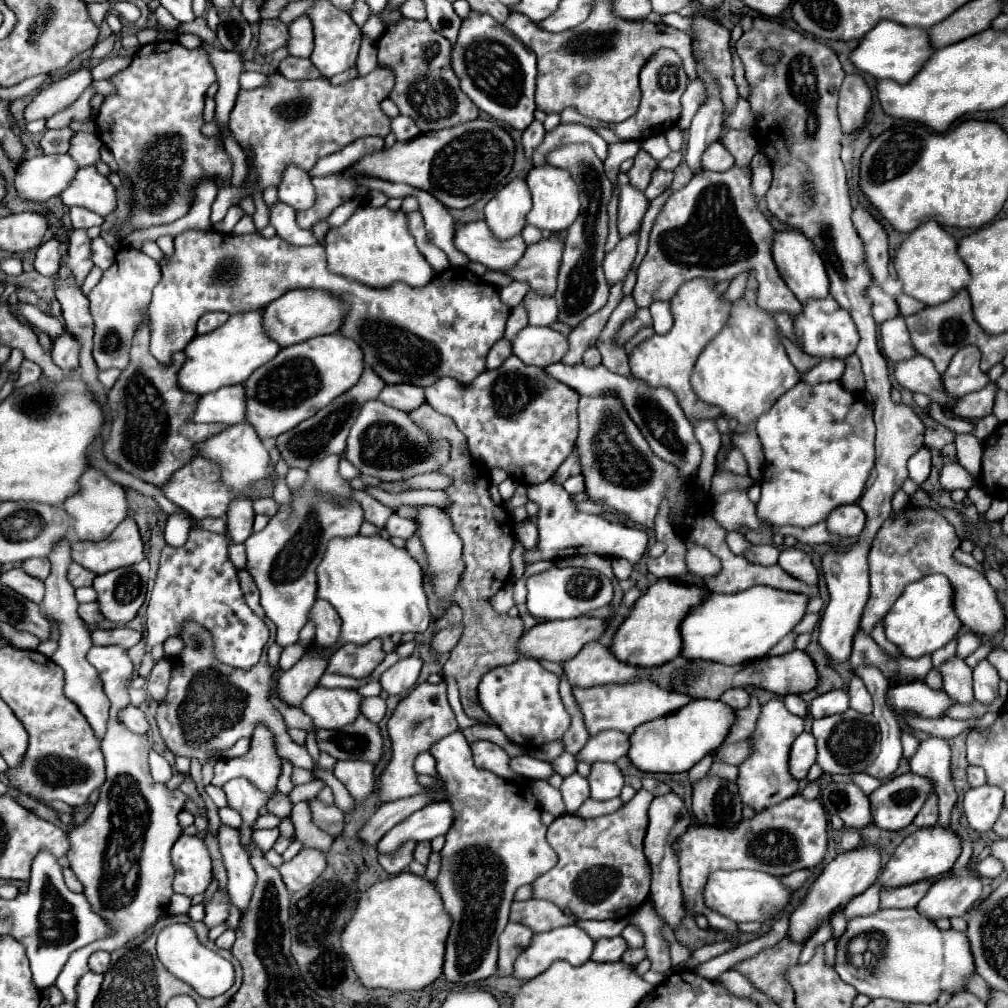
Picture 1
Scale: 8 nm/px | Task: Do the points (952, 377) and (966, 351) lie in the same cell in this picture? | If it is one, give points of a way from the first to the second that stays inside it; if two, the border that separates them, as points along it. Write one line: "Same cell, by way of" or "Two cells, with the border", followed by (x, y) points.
Same cell, by way of (959, 359)

